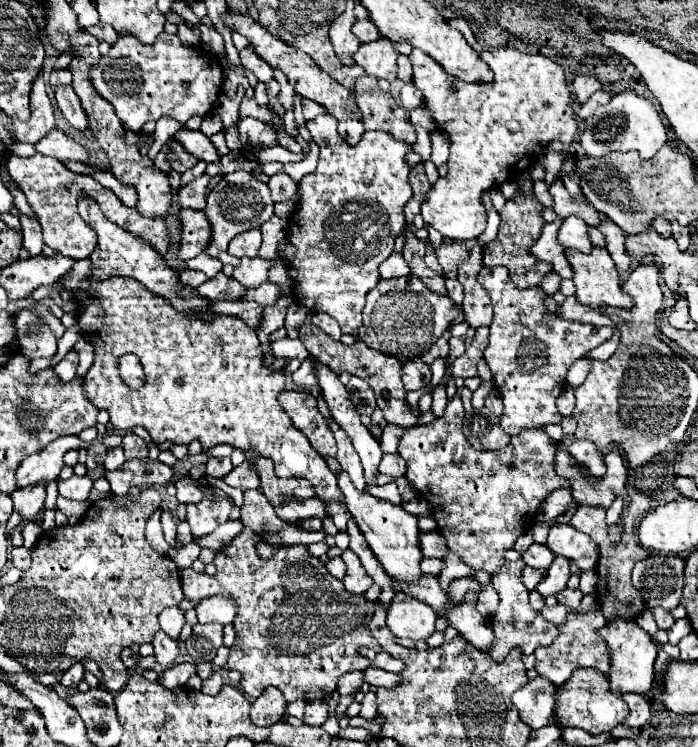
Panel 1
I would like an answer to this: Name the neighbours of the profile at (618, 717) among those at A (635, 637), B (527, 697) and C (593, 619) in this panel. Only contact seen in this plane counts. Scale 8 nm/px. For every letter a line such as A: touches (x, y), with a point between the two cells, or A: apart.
A: touches (610, 689)
B: touches (555, 702)
C: touches (583, 667)

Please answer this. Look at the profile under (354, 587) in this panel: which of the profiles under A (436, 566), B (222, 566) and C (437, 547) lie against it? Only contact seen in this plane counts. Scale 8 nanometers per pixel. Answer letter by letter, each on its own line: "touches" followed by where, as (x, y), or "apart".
A: apart
B: touches (348, 591)
C: apart

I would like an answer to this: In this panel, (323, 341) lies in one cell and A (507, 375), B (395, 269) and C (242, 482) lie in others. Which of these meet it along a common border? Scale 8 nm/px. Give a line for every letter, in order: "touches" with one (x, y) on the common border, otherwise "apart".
A: apart
B: apart
C: apart

